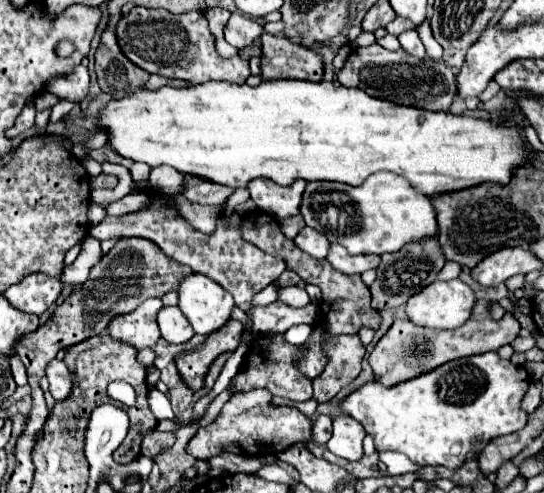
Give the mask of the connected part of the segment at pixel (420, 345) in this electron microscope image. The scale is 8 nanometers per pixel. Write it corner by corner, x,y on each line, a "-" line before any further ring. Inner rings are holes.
476,302
472,308
472,316
466,320
466,324
454,330
428,330
412,324
410,320
396,320
390,326
390,330
378,340
368,360
374,374
382,380
382,384
394,386
422,372
428,372
444,362
498,350
500,346
510,344
518,336
518,332
520,332
520,326
514,314
504,314
502,320
490,320
488,304

